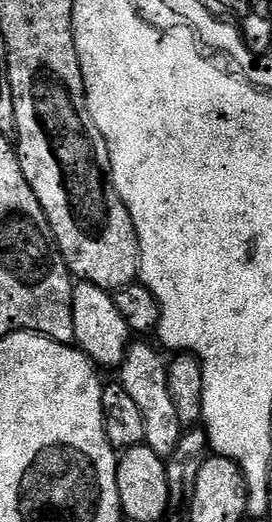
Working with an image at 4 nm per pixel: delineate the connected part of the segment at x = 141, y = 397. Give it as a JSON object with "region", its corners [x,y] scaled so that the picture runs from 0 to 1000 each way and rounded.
{"region":[[[493,659],[467,670],[463,688],[441,703],[441,736],[456,751],[471,751],[471,759],[485,759],[485,766],[511,776],[515,789],[529,789],[529,851],[559,858],[559,866],[585,870],[599,881],[621,877],[647,851],[662,851],[676,830],[662,797],[647,797],[647,774],[632,774],[632,751],[618,751],[614,699],[614,688],[596,688],[559,665]]]}

